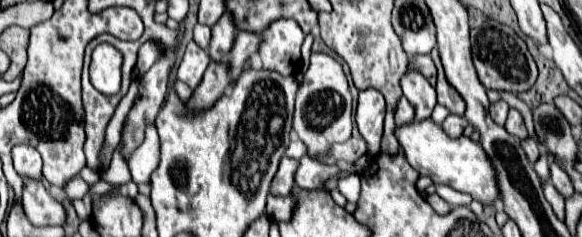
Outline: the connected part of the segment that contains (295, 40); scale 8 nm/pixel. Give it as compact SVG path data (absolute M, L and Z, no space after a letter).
M276 19L274 23L270 23L270 27L266 27L266 31L262 31L262 43L258 47L264 69L274 69L282 75L296 73L300 67L302 41L304 41L304 33L294 19Z

